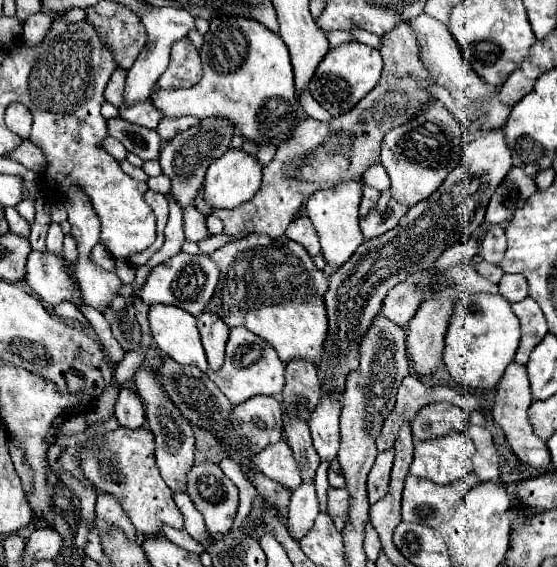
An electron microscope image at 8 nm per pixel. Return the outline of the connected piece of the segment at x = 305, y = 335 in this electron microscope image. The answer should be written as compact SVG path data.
M247 235L223 245L209 257L217 261L221 277L205 311L217 315L229 327L245 327L265 339L273 345L283 363L303 359L317 365L327 339L323 295L329 281L325 273L315 267L305 247L285 235L277 239L269 235Z

